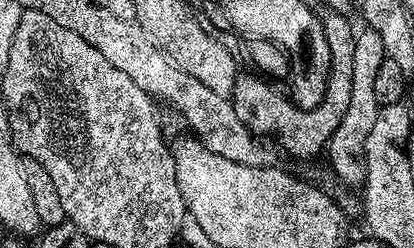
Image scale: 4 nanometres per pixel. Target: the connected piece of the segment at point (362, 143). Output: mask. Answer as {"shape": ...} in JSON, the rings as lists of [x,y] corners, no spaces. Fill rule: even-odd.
{"shape":[[[365,27],[357,33],[355,39],[355,51],[353,52],[353,74],[351,75],[351,99],[347,106],[347,112],[343,114],[343,120],[339,127],[331,135],[327,146],[327,158],[338,179],[345,185],[365,184],[365,148],[367,147],[367,135],[371,135],[371,126],[375,124],[375,115],[379,106],[375,101],[375,78],[379,67],[386,59],[383,39],[375,30]]]}

